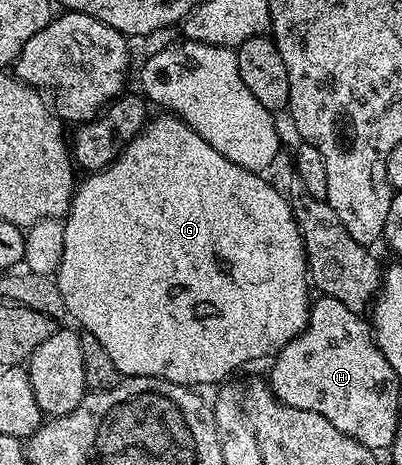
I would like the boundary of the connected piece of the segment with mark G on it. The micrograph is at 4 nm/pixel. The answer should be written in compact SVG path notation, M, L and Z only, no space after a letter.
M158 113L158 116L151 118L143 127L142 132L135 137L131 143L127 143L123 147L118 156L110 163L109 167L103 171L96 171L85 176L86 180L79 182L74 189L74 199L70 202L70 209L64 216L62 228L64 229L64 253L60 253L60 265L56 272L56 282L58 284L58 292L66 306L66 314L72 320L82 323L81 330L87 335L96 337L96 341L100 341L100 345L104 345L104 350L108 352L108 357L112 357L112 362L116 364L116 369L126 377L132 375L143 375L144 377L156 377L164 381L172 381L179 383L182 387L197 388L198 383L214 383L218 385L223 382L233 371L241 369L245 363L250 363L253 359L262 359L265 355L273 356L288 345L288 341L292 341L301 331L306 328L306 322L310 316L310 304L312 302L312 284L306 266L306 246L302 240L300 229L294 220L294 214L290 208L290 200L285 194L282 195L270 183L262 180L261 174L244 169L240 165L236 165L232 161L228 161L228 157L224 157L220 153L216 153L216 149L212 149L212 145L208 145L208 141L204 141L204 137L200 137L200 133L196 133L190 128L181 117L169 113Z

